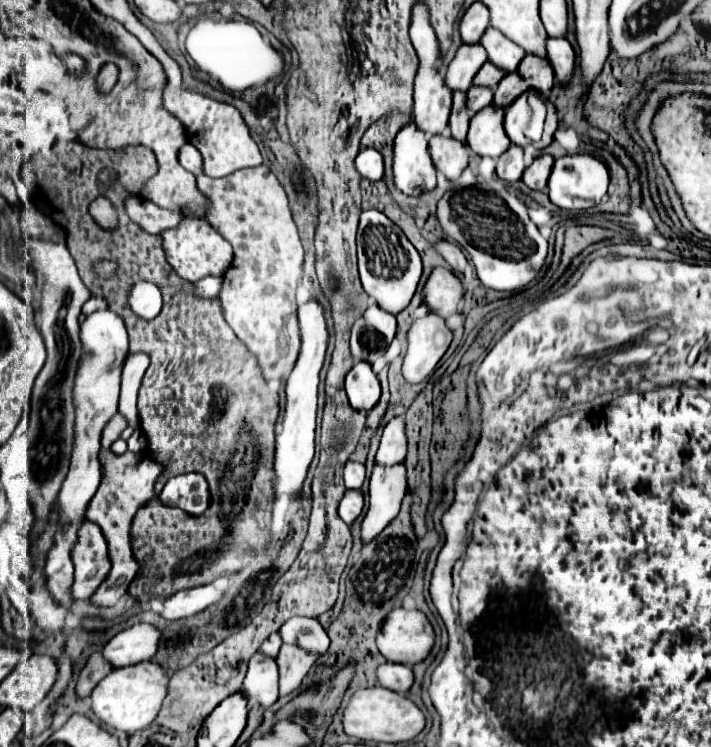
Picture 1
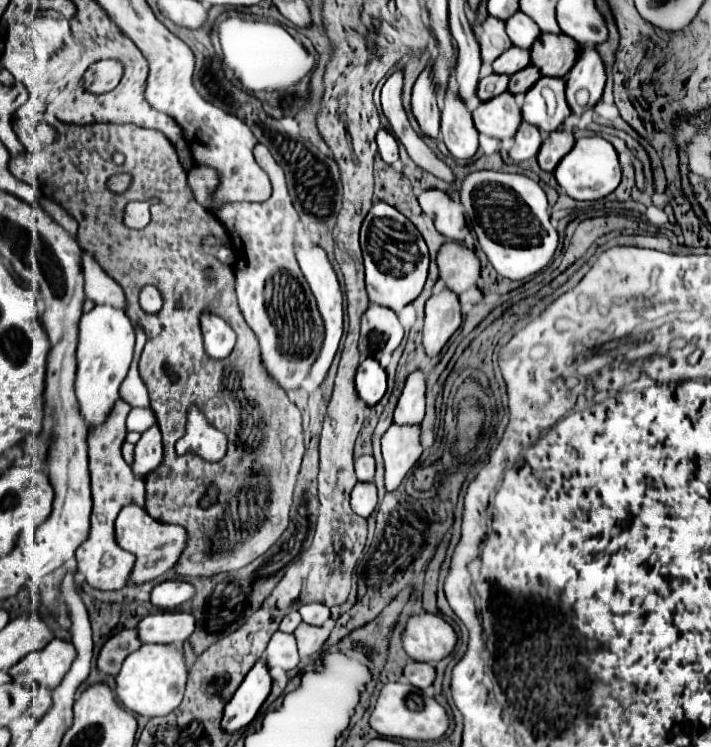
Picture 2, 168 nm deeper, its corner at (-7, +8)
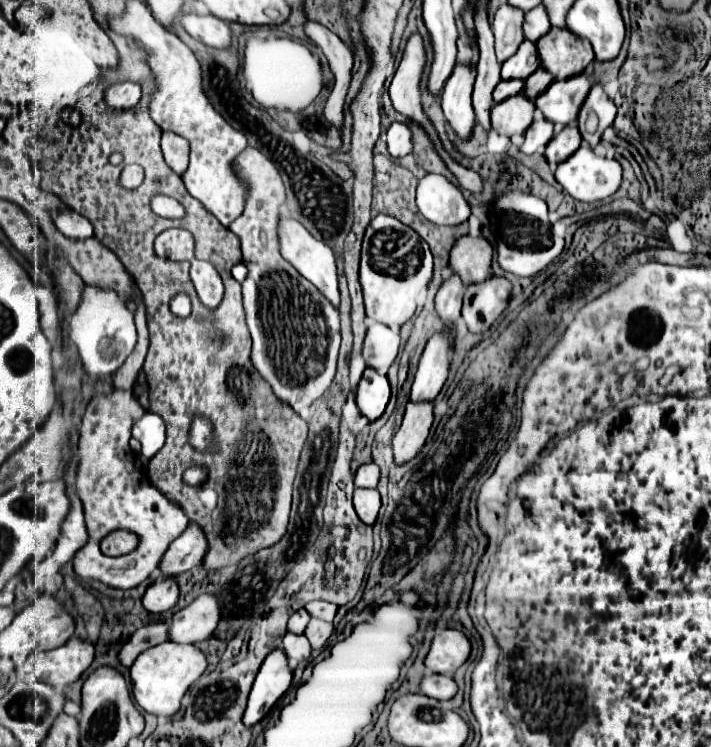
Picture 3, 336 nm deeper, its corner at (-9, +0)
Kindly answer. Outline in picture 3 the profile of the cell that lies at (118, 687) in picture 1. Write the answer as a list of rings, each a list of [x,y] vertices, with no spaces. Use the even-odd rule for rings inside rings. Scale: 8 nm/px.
[[[164,642],[160,646],[152,646],[142,652],[130,668],[132,680],[132,694],[136,704],[156,716],[172,716],[180,708],[180,700],[186,690],[206,672],[208,660],[206,654],[196,648],[194,644],[178,644],[178,642]]]

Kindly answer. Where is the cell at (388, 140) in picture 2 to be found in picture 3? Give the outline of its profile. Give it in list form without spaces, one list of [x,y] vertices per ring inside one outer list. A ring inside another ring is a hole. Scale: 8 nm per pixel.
[[[392,122],[388,128],[388,152],[394,158],[412,152],[412,130],[404,122]]]

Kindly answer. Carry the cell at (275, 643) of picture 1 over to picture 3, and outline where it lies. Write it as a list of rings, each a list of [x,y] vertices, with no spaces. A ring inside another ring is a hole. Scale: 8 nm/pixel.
[[[300,608],[300,610],[296,610],[296,612],[290,616],[290,620],[288,620],[288,630],[290,630],[290,632],[304,632],[304,628],[306,628],[308,622],[310,622],[310,614],[308,614],[304,608]]]

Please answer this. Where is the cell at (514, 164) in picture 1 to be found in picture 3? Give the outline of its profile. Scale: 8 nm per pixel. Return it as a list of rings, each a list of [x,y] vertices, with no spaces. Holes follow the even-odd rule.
[[[536,110],[534,122],[530,124],[530,128],[528,128],[526,134],[524,134],[522,152],[524,152],[524,154],[534,154],[534,152],[546,148],[546,144],[548,144],[550,138],[552,138],[552,134],[554,134],[554,124],[548,122],[548,120],[542,116],[542,112]]]

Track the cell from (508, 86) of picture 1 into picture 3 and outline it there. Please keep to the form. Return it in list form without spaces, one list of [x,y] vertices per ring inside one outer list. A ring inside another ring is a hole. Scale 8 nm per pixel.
[[[538,68],[534,74],[530,74],[528,78],[526,78],[526,86],[524,86],[524,94],[530,98],[530,100],[536,100],[550,84],[552,84],[552,76],[550,76],[550,72],[548,70],[544,70],[544,68]]]

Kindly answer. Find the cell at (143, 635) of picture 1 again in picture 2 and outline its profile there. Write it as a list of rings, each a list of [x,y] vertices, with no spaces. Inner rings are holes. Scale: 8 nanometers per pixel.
[[[156,612],[148,614],[136,626],[142,644],[170,644],[174,640],[188,640],[194,632],[194,616],[186,612]]]

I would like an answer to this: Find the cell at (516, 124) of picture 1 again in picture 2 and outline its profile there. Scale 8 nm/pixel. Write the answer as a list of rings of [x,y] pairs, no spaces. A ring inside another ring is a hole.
[[[540,78],[524,96],[522,120],[540,128],[540,130],[546,130],[546,132],[556,130],[570,116],[570,108],[566,104],[566,96],[564,96],[564,86],[566,84],[564,84],[562,78]],[[544,84],[554,90],[556,100],[558,100],[558,108],[556,108],[556,114],[552,118],[546,114],[546,102],[544,102],[544,96],[542,96]]]

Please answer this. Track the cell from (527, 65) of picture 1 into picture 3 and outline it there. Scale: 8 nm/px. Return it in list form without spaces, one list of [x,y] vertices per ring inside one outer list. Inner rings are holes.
[[[552,28],[536,42],[542,66],[554,76],[554,80],[566,80],[572,74],[580,74],[594,60],[594,52],[588,40],[574,36],[566,28]]]

